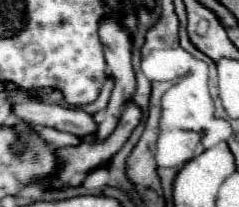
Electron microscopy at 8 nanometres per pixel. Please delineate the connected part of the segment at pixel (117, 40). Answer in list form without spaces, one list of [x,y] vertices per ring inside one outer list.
[[[111,17],[103,19],[103,23],[99,25],[99,37],[105,49],[109,75],[115,81],[111,101],[105,109],[105,119],[95,133],[97,141],[105,141],[115,131],[121,111],[131,101],[131,95],[135,91],[135,71],[131,65],[131,39],[119,21]]]

